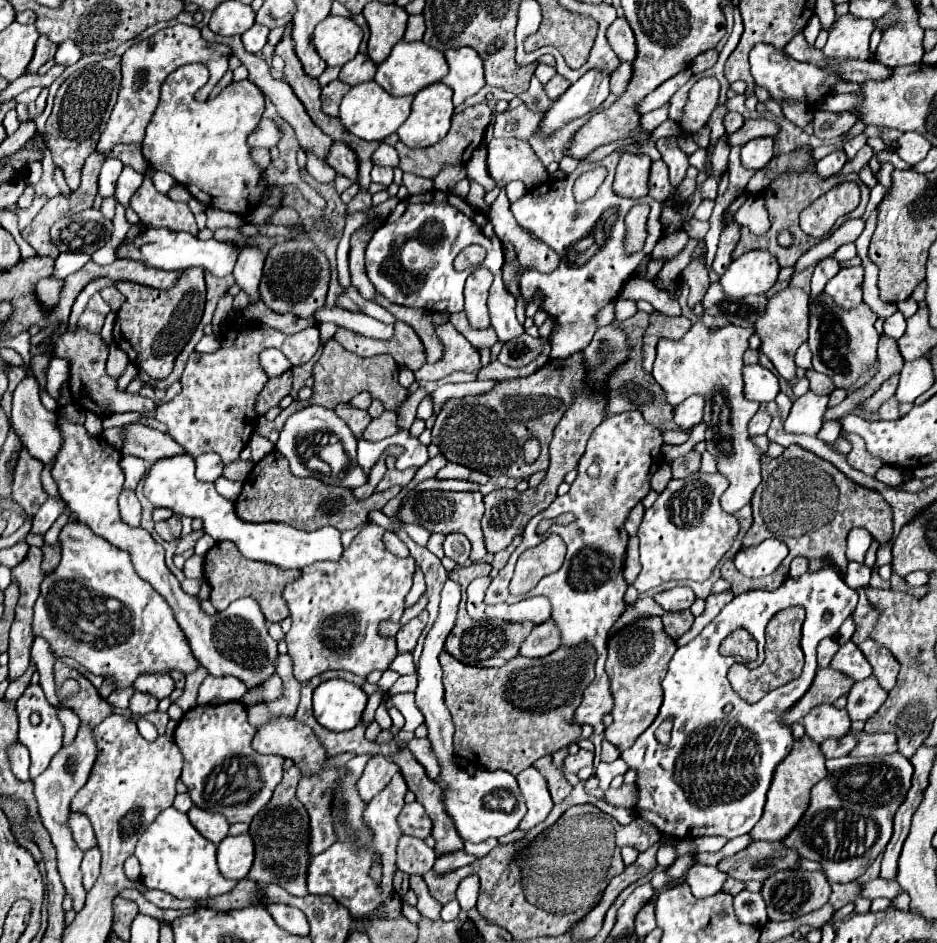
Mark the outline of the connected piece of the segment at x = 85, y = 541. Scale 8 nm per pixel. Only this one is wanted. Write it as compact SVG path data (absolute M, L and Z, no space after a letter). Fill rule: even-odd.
M82 522L66 524L60 532L60 542L60 566L56 572L52 572L52 576L44 578L40 596L34 604L32 622L34 636L42 636L56 656L70 656L78 660L88 672L110 678L114 682L114 690L132 688L134 680L142 674L170 674L172 670L190 674L200 666L188 646L184 632L178 628L168 602L136 574L128 552L112 546L102 536L96 536Z

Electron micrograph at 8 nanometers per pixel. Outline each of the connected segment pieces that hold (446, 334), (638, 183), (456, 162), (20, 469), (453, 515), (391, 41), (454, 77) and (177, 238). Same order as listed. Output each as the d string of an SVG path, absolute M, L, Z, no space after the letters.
M444 322L436 328L444 346L444 356L436 364L424 364L414 376L416 380L440 380L452 372L478 372L480 352L450 324Z
M622 154L616 166L614 190L620 196L646 196L652 160L646 154Z
M476 104L472 108L462 110L460 114L454 114L452 116L452 128L450 128L448 136L444 140L440 140L438 144L434 144L434 146L428 146L428 148L408 148L406 144L396 142L396 150L400 154L400 168L402 168L402 172L412 172L416 176L434 178L434 176L438 176L438 172L444 166L464 166L470 160L472 152L482 144L484 130L490 124L490 118L492 118L492 112L490 112L488 104Z
M26 448L20 452L16 470L14 470L14 484L12 484L12 496L14 500L30 514L34 516L40 508L40 504L44 504L44 500L48 498L40 474L44 470L44 464L36 458L32 458Z
M424 490L424 492L412 492L410 498L400 506L398 516L404 522L410 524L420 524L426 530L448 530L444 534L452 532L462 532L468 536L472 542L472 554L470 560L482 560L488 550L486 550L486 540L480 528L480 520L484 514L484 502L482 502L482 492L444 492L444 490Z
M372 2L364 8L362 14L370 26L368 56L380 64L384 58L388 58L394 44L402 40L406 32L408 12L396 4Z
M456 48L444 52L450 72L442 78L446 86L454 90L454 106L460 106L466 98L484 88L484 68L474 48Z
M148 228L146 232L138 234L132 244L122 244L118 248L118 258L134 258L142 260L146 266L152 268L164 268L164 270L186 270L192 266L200 266L214 276L228 276L234 270L234 264L244 250L242 244L236 242L218 242L214 238L200 240L194 234L188 232L176 232L168 228Z

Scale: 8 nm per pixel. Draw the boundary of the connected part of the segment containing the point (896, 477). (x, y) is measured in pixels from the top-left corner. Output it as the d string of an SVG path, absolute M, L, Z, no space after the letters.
M882 466L878 472L876 472L876 478L884 484L892 484L892 486L902 486L902 470L896 468L896 466Z

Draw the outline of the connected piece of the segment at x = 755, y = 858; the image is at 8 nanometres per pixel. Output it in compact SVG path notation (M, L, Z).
M752 842L734 856L720 860L720 870L732 877L722 890L734 896L744 888L744 884L738 880L766 880L776 870L796 868L798 858L798 854L784 848L780 842Z

